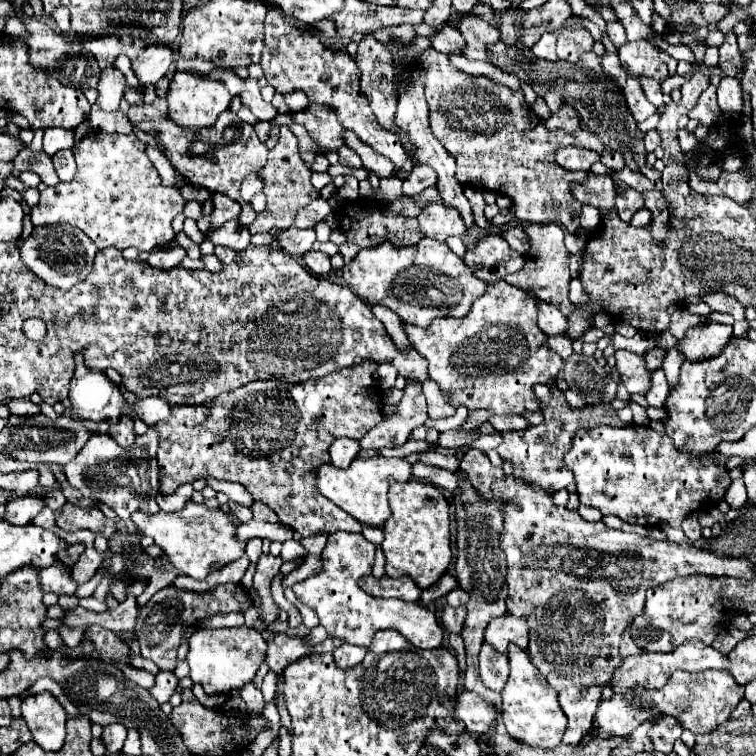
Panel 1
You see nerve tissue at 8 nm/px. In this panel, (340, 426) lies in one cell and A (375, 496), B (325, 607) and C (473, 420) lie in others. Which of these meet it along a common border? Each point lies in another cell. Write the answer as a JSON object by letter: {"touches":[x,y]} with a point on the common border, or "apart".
{"A":{"touches":[328,498]},"B":{"touches":[344,531]},"C":"apart"}

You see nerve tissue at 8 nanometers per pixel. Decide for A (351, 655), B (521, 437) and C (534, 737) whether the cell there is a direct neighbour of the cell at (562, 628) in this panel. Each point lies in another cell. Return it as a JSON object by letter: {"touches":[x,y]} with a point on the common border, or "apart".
{"A":"apart","B":{"touches":[531,483]},"C":{"touches":[553,688]}}

